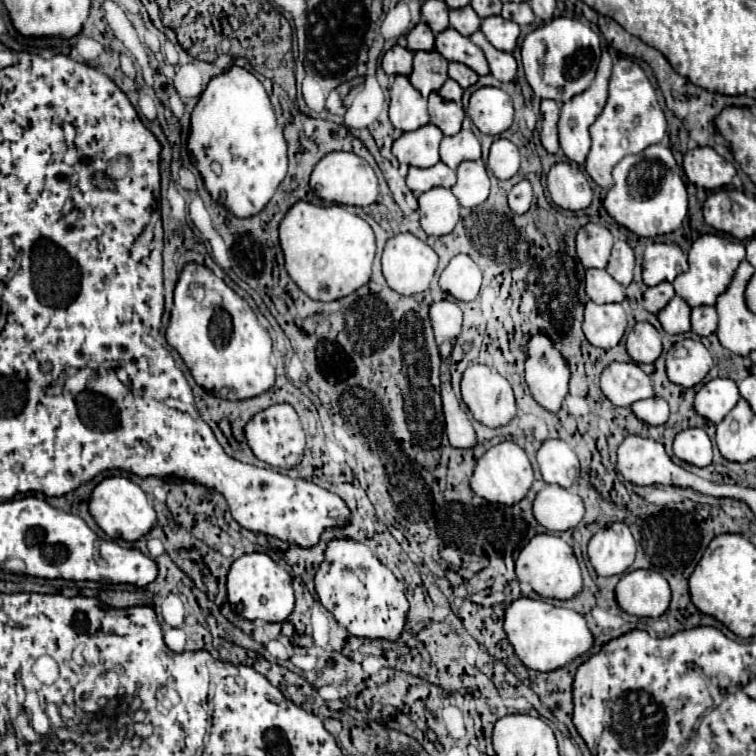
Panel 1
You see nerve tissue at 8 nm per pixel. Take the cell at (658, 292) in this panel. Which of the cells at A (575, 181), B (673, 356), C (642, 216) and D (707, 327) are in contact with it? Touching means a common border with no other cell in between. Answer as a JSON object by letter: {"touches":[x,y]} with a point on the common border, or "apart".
{"A":"apart","B":"apart","C":"apart","D":"apart"}

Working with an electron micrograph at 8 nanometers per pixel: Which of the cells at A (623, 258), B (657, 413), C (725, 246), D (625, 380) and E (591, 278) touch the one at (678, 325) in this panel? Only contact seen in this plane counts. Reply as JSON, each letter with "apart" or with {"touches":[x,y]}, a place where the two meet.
{"A":"apart","B":"apart","C":{"touches":[684,300]},"D":"apart","E":"apart"}

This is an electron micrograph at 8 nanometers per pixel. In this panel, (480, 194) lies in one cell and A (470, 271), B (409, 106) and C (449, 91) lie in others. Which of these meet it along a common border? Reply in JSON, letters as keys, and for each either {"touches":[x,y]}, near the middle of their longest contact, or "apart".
{"A":"apart","B":"apart","C":"apart"}

